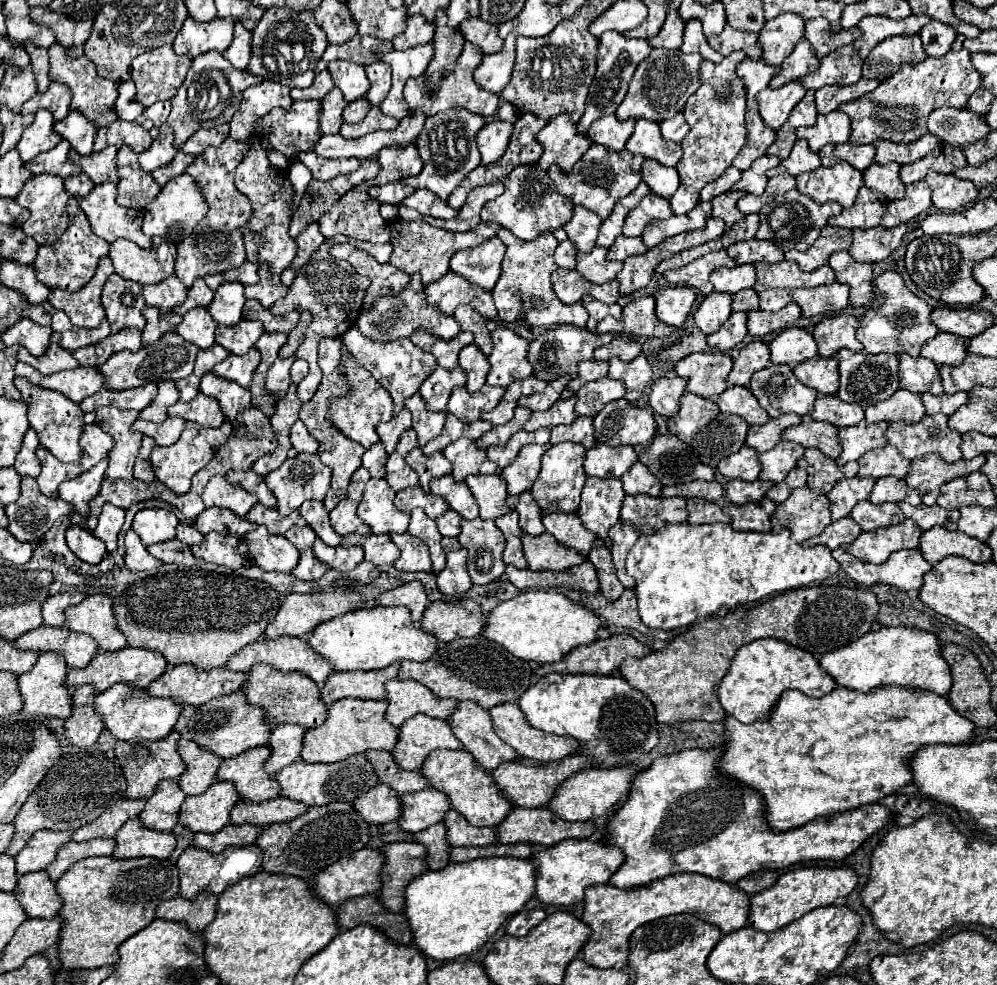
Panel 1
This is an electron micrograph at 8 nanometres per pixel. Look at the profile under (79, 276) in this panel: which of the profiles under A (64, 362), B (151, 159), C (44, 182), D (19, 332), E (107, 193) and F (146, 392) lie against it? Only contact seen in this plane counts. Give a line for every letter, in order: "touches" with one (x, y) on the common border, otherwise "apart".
A: apart
B: apart
C: touches (66, 226)
D: apart
E: touches (90, 224)
F: apart

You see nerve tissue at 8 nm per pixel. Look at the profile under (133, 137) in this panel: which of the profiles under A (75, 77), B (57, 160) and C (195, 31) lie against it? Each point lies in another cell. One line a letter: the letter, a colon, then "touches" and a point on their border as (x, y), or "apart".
A: touches (107, 125)
B: apart
C: apart

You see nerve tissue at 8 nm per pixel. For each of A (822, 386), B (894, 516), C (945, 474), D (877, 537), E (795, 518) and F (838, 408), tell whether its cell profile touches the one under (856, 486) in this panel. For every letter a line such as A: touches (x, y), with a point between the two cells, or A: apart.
A: apart
B: touches (856, 504)
C: apart
D: apart
E: touches (829, 507)
F: apart

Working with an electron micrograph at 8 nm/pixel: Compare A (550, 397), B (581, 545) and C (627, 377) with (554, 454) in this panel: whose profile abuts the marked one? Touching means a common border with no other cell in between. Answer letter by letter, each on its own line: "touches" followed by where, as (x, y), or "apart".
A: apart
B: touches (559, 512)
C: apart

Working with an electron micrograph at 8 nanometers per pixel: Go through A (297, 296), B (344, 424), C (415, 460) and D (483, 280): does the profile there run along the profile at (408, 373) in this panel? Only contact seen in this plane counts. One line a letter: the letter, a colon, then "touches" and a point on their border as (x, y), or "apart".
A: touches (346, 330)
B: touches (377, 380)
C: apart
D: apart

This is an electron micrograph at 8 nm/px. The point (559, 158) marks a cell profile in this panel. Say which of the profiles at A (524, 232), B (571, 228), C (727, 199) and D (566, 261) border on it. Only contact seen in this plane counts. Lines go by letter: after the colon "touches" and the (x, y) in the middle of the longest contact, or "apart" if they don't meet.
A: touches (539, 167)
B: apart
C: apart
D: apart

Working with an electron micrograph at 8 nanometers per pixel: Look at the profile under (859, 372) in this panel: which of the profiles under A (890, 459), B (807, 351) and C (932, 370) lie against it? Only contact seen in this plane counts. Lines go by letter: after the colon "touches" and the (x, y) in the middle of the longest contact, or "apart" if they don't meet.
A: apart
B: apart
C: touches (897, 372)

